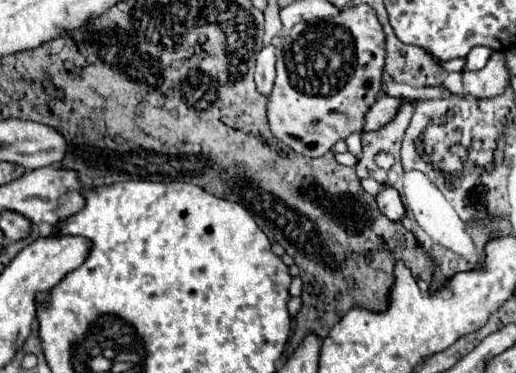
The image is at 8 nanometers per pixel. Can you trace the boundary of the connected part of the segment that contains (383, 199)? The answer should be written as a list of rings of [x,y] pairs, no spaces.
[[[385,186],[385,190],[377,196],[377,204],[379,204],[379,210],[393,222],[401,222],[407,216],[405,206],[401,202],[401,196],[395,188]]]

